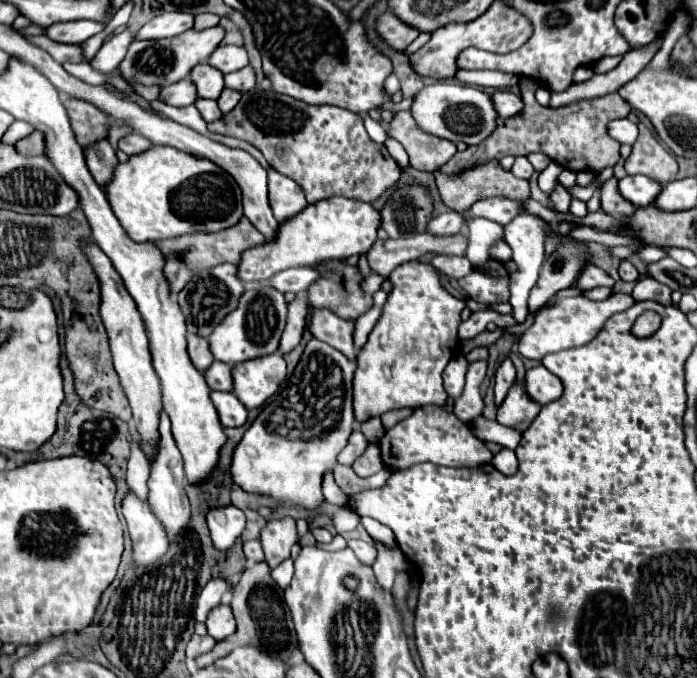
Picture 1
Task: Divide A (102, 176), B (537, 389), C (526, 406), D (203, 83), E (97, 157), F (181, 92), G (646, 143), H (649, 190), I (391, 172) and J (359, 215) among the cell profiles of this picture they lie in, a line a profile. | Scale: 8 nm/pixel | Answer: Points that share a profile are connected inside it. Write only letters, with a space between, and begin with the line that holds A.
A E
B
C
D
F
G
H
I
J

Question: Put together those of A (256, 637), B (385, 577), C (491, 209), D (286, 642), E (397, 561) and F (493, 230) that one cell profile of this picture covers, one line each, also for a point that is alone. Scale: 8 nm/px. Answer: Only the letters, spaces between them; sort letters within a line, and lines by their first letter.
A D
B E
C
F

